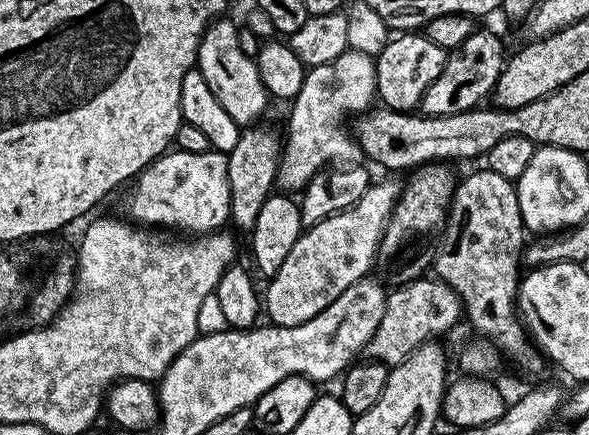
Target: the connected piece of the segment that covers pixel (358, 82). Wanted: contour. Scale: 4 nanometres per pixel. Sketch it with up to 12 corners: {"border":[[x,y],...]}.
{"border":[[349,50],[308,68],[290,104],[277,185],[363,165],[343,128],[373,107],[376,62]]}

